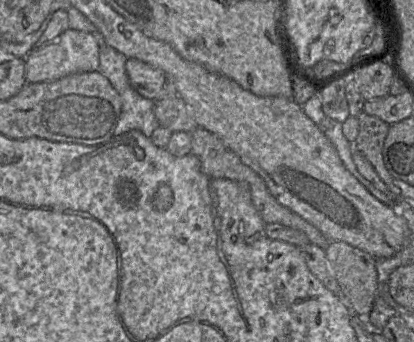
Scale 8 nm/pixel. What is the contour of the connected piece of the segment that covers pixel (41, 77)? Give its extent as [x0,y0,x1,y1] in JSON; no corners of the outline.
[26,29,101,82]

